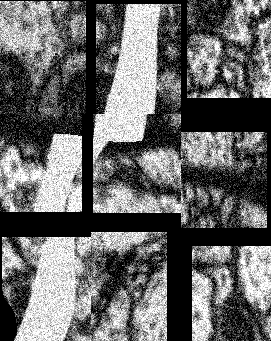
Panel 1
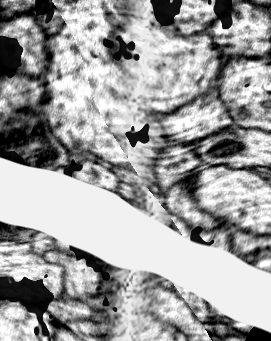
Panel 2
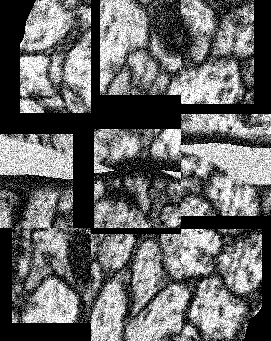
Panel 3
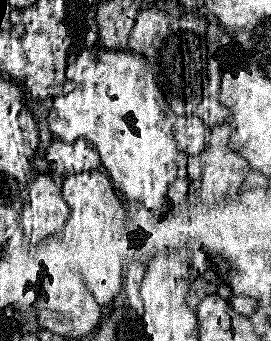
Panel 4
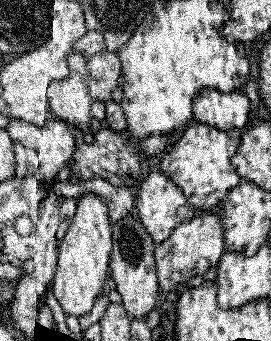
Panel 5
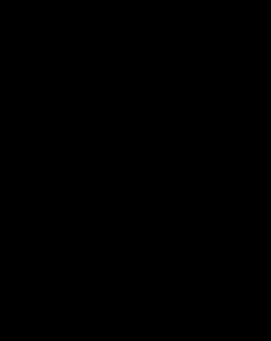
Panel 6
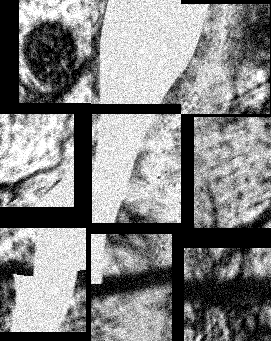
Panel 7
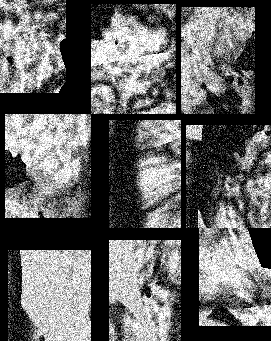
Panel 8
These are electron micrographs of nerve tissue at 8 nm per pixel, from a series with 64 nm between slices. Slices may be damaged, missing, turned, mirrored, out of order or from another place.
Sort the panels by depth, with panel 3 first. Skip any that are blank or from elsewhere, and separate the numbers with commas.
3, 2, 5, 1, 4, 8, 7

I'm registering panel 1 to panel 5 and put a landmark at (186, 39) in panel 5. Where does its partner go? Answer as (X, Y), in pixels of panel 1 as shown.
(208, 156)

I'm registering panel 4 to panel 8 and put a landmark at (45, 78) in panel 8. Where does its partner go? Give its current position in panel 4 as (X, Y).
(12, 74)

